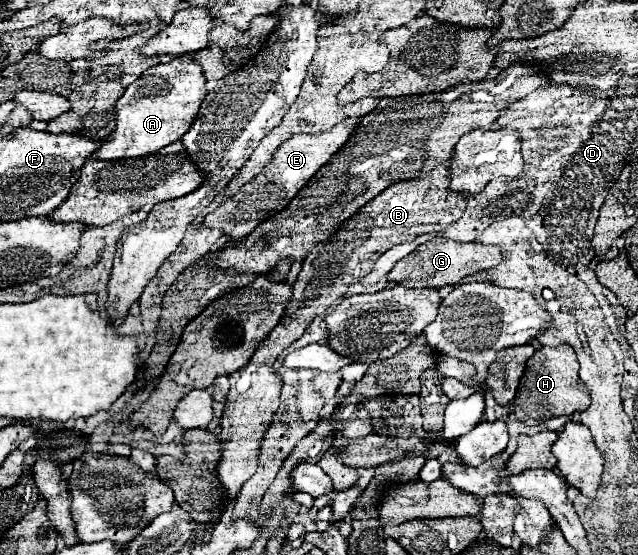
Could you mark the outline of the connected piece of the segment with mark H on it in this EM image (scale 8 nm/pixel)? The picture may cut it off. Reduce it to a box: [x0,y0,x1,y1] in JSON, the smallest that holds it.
[513,344,591,426]

